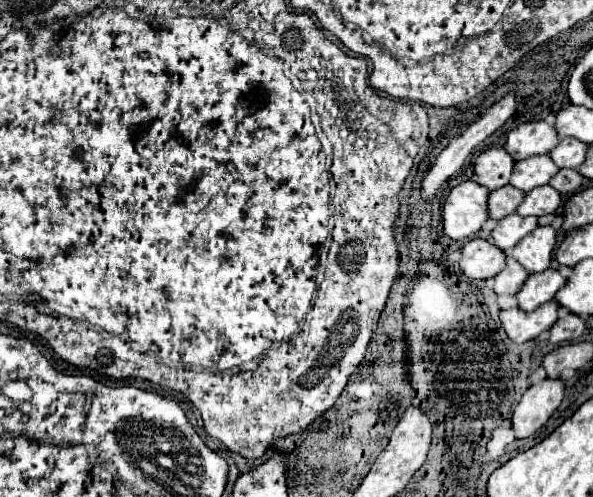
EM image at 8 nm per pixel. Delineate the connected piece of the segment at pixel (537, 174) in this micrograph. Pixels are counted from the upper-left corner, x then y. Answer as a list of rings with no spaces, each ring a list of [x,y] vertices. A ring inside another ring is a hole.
[[[535,155],[535,157],[515,163],[511,185],[527,193],[539,185],[547,185],[557,175],[557,171],[559,167],[551,161],[549,155]]]

